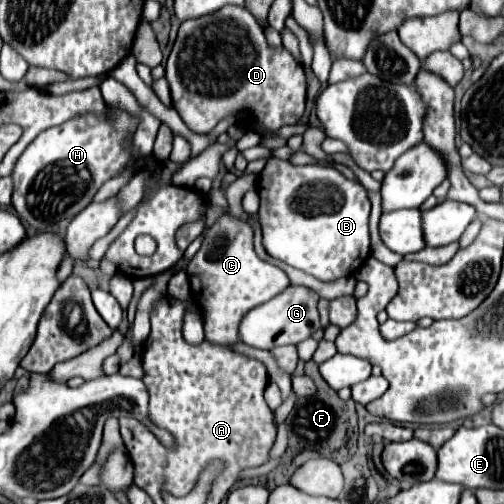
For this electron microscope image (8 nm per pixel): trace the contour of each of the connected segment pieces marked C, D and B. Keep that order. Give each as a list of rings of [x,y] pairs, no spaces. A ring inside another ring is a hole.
[[[227,211],[205,231],[201,249],[189,263],[187,275],[191,297],[205,309],[205,337],[211,343],[237,343],[241,317],[289,285],[283,269],[257,257],[253,249],[253,227]]]
[[[227,5],[213,15],[189,19],[181,23],[177,41],[165,65],[165,77],[171,87],[171,97],[185,125],[195,133],[209,133],[223,117],[233,111],[249,111],[249,117],[277,131],[281,125],[295,125],[305,111],[305,73],[285,47],[269,47],[255,17],[235,5]]]
[[[269,159],[259,173],[259,221],[263,229],[263,247],[273,257],[303,273],[317,277],[319,281],[335,281],[345,275],[353,275],[371,255],[369,237],[369,213],[371,201],[365,187],[359,181],[343,177],[333,167],[323,165],[291,165],[289,161]]]

